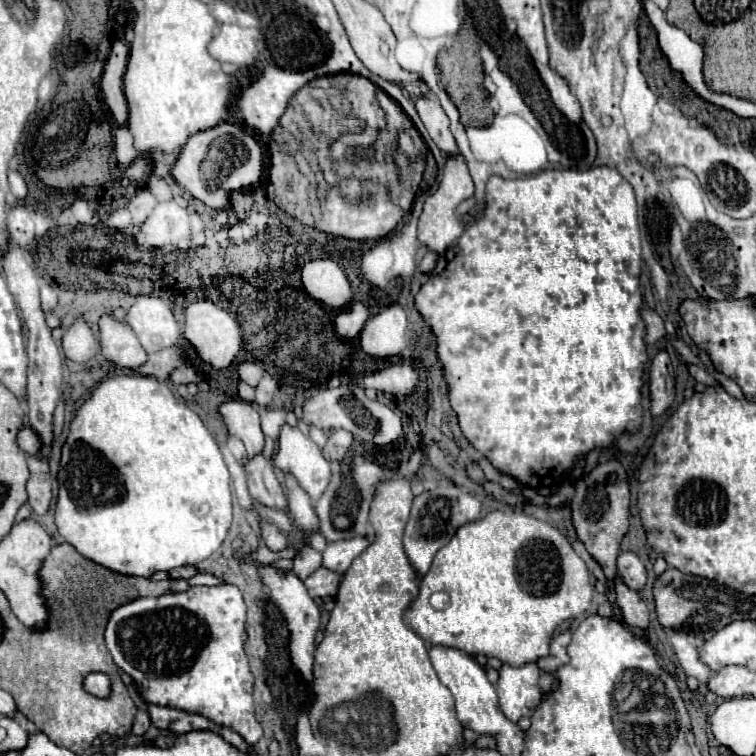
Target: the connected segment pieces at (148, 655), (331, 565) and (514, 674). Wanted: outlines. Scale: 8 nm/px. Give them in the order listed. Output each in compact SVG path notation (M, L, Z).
M233 584L193 586L185 592L137 598L113 610L105 628L105 644L115 664L135 680L149 704L197 712L219 726L233 728L249 744L257 744L257 740L263 736L263 728L255 720L255 706L251 698L253 674L243 650L245 638L245 602L239 588Z
M355 536L349 540L339 540L339 542L329 542L325 552L323 552L323 566L343 574L351 562L365 552L369 546L369 540L365 536Z
M535 662L523 666L501 666L497 682L499 706L511 722L517 722L521 716L531 716L541 702L541 690L537 686L539 672L541 670Z

